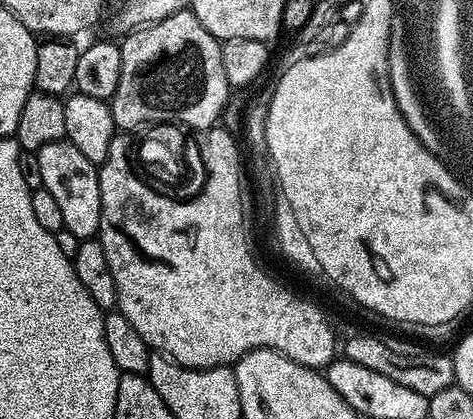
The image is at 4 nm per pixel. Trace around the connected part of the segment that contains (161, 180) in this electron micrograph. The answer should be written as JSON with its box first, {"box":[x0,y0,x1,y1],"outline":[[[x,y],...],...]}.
{"box":[125,123,210,205],"outline":[[[159,123],[146,131],[126,132],[125,139],[125,160],[129,162],[129,172],[150,193],[171,202],[171,205],[183,205],[189,191],[201,195],[201,191],[197,191],[199,185],[210,180],[210,170],[203,169],[199,163],[203,161],[201,143],[197,143],[194,135],[182,137],[179,133],[182,132],[172,131],[166,124]]]}

